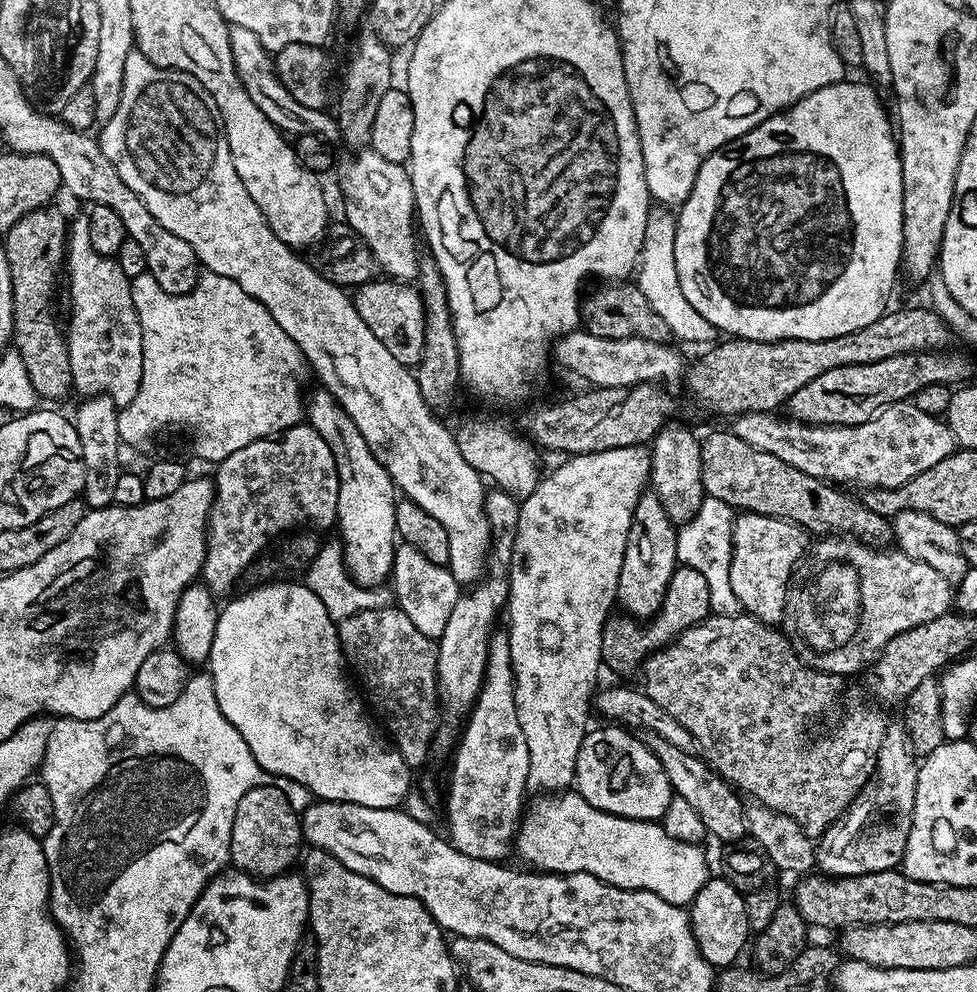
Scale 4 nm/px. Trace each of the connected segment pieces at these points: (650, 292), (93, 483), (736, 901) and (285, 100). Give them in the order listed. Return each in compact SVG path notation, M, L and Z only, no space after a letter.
M649 207L648 217L646 218L646 234L638 257L638 271L635 273L634 280L635 283L639 284L642 294L646 294L646 302L650 302L650 306L654 306L654 311L665 320L666 326L670 326L673 337L677 341L680 339L685 340L688 344L704 344L700 346L708 346L717 339L718 330L710 322L706 322L706 318L702 318L702 314L698 314L698 310L694 310L694 306L690 306L690 302L686 302L686 294L682 294L682 286L678 286L678 268L674 266L676 218L677 213L671 207Z
M93 396L83 399L74 415L73 424L78 430L82 447L84 468L84 490L82 498L85 507L90 510L109 508L113 504L115 484L124 471L120 465L120 448L122 441L118 434L119 408L108 396Z
M710 878L698 890L698 894L692 899L690 905L690 919L692 933L698 942L698 950L702 958L719 970L737 963L740 951L745 951L750 940L750 929L746 918L746 906L744 905L745 893L735 888L730 881L723 878Z
M229 24L228 34L230 36L230 54L234 58L236 73L246 94L250 94L250 102L254 102L254 106L258 106L258 110L262 110L262 114L266 114L266 118L270 118L270 122L275 128L279 128L281 132L292 138L298 136L332 138L337 135L336 121L329 113L327 116L327 111L302 106L302 102L298 102L298 98L294 98L290 94L290 90L286 90L286 86L282 86L280 77L276 75L273 57L262 46L262 42L258 42L258 38L251 30L246 30L237 24Z

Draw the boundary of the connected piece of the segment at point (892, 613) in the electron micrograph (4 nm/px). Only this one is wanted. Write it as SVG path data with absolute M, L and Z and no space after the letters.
M838 535L826 536L817 539L809 547L802 563L799 565L798 571L795 573L794 580L808 580L810 578L808 574L816 572L828 560L844 558L844 560L852 562L854 566L858 566L860 576L862 576L862 594L864 594L864 626L862 626L862 634L860 634L858 642L852 644L848 650L820 658L818 666L824 666L824 672L848 678L851 677L851 672L860 672L863 668L865 671L872 661L879 656L884 647L888 645L892 636L902 634L914 626L922 626L922 622L930 622L934 618L946 614L953 607L953 585L948 584L946 578L942 578L942 574L938 574L938 570L926 566L926 562L918 562L914 558L910 558L905 552L899 550L891 550L892 552L884 551L888 550L881 550L876 546L861 544L859 540Z

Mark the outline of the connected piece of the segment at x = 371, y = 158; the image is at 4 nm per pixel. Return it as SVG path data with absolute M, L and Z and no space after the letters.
M360 150L353 156L356 157L340 168L343 219L364 239L377 265L383 271L385 268L389 277L400 282L415 281L420 262L416 252L418 232L414 227L416 199L409 169L398 162L386 162L382 154L371 150Z

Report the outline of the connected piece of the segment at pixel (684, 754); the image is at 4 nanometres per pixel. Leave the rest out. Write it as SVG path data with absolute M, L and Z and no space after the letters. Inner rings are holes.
M644 732L642 739L645 746L662 762L662 770L666 770L666 778L670 782L673 793L686 802L702 818L702 826L709 837L717 836L720 840L740 840L746 836L748 818L746 806L740 802L741 795L724 777L714 771L707 760L701 758L696 752L678 750L678 746L670 746L666 738L658 738L658 734Z

